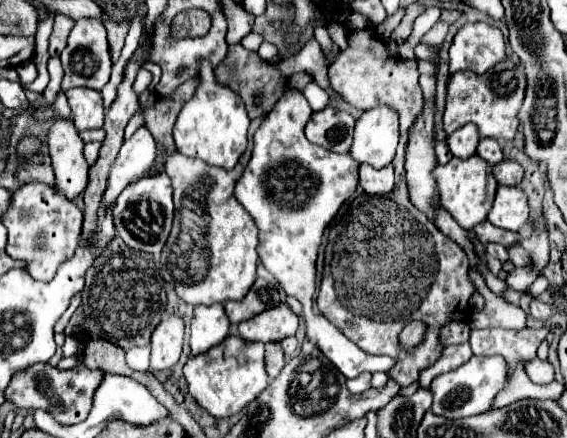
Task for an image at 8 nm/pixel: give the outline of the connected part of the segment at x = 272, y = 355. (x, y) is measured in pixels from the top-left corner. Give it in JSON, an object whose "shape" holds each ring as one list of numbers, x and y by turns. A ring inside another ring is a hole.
{"shape":[[279,343,265,345,265,369,267,369,269,379,275,379,279,371,283,369,283,349]]}

